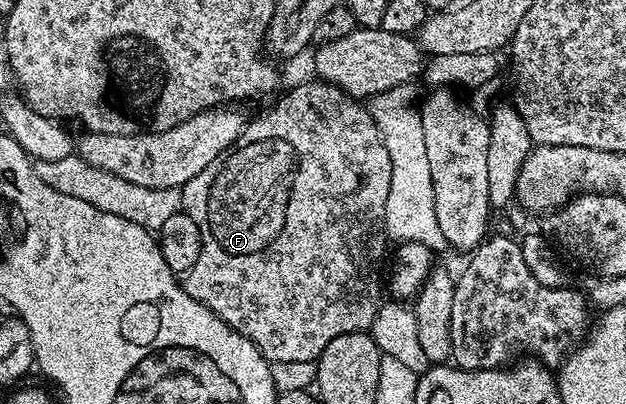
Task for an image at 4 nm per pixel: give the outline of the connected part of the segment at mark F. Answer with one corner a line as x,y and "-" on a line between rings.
314,81
304,87
295,87
288,93
287,99
280,101
276,107
268,109
264,115
252,118
247,126
217,157
217,161
209,161
197,177
190,179
181,188
183,208
193,221
197,221
197,229
201,229
201,245
203,252
197,257
197,265
182,276
181,286
201,305
208,307
218,319
225,321
237,333
244,335
267,359
268,363
277,361
315,361
319,354
333,341
333,337
341,337
345,333
358,331
370,332
374,319
378,315
381,304
379,297
379,262
383,259
383,250
389,244
385,234
383,218
385,217
385,201
389,201
389,181
391,180
391,162
389,151
385,149
377,125
373,121
370,110
352,95
346,95
340,87
332,83

